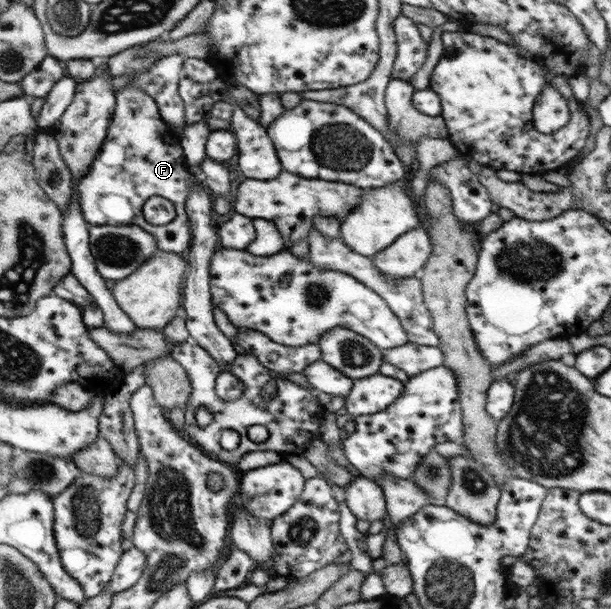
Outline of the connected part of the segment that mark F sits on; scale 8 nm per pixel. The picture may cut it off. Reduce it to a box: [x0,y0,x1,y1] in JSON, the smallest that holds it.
[76,83,205,253]

